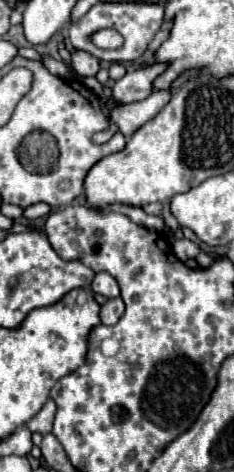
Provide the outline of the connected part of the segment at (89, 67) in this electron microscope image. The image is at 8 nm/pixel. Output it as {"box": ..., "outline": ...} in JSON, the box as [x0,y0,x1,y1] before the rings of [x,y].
{"box":[72,50,100,78],"outline":[[[76,50],[72,54],[72,66],[84,78],[86,76],[96,76],[96,72],[100,70],[100,62],[94,56],[90,56],[88,52],[82,52],[82,50]]]}

